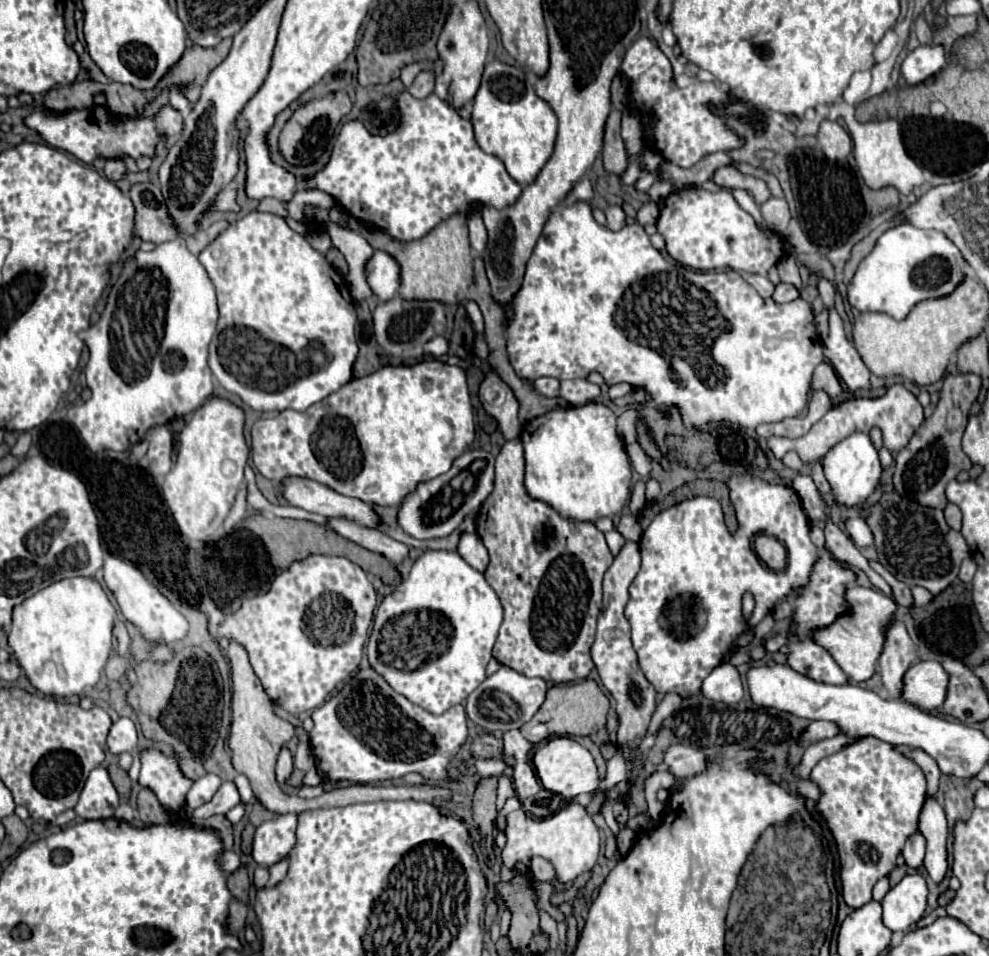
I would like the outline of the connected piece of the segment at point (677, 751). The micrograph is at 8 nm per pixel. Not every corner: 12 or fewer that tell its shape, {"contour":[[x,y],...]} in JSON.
{"contour":[[672,745],[664,763],[676,779],[704,771],[708,757]]}

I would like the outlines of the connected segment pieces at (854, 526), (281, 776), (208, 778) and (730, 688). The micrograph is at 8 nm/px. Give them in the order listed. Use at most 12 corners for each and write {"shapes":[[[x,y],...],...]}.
{"shapes":[[[846,519],[846,529],[858,547],[872,545],[864,519]],[[282,747],[276,765],[276,777],[286,783],[292,773],[292,753]],[[214,773],[196,779],[186,797],[192,809],[216,795],[222,779]],[[720,663],[702,683],[710,701],[738,703],[738,669]]]}

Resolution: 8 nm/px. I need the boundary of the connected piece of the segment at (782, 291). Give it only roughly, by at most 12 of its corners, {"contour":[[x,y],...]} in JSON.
{"contour":[[786,283],[776,285],[776,303],[788,303],[800,297],[798,289]]}

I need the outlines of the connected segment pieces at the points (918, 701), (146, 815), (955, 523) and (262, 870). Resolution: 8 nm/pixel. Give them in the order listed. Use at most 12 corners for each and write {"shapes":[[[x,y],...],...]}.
{"shapes":[[[938,661],[906,671],[904,699],[922,711],[940,709],[948,673]],[[150,789],[138,793],[138,819],[146,825],[170,821]],[[954,503],[946,505],[944,515],[950,527],[960,531],[962,513]],[[268,865],[254,871],[254,887],[264,887],[270,879]]]}

